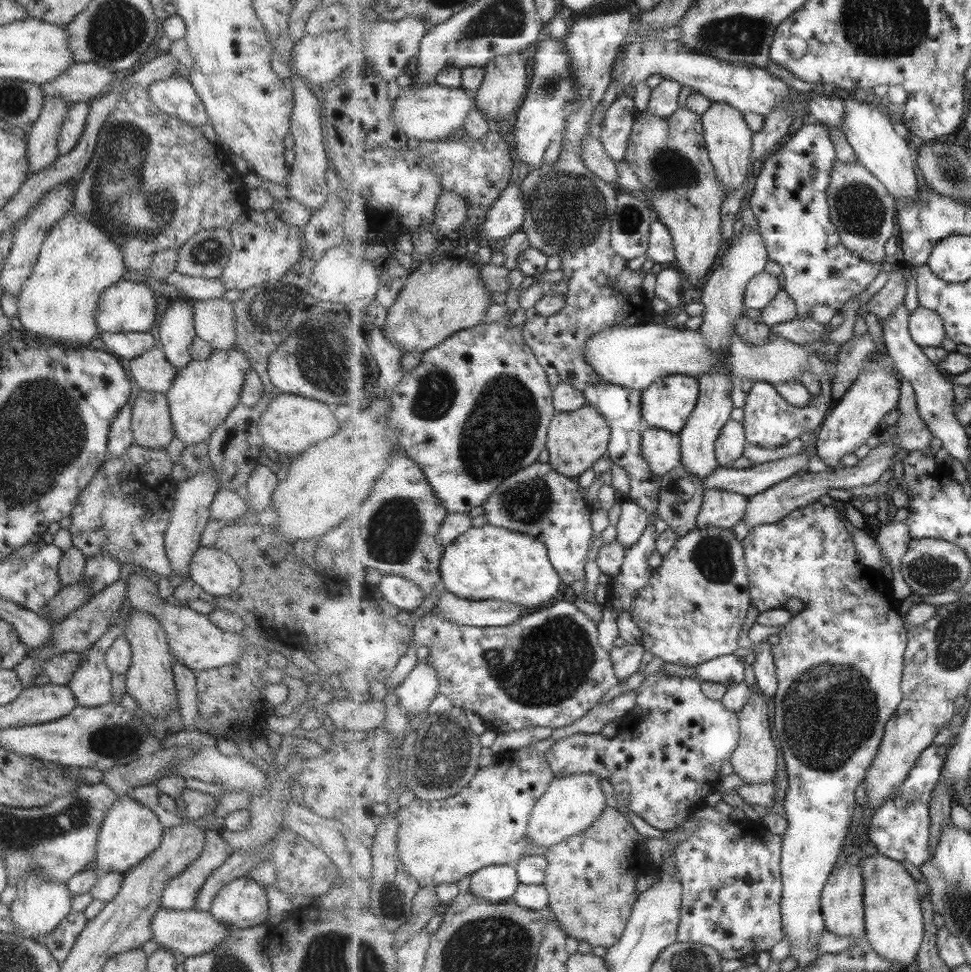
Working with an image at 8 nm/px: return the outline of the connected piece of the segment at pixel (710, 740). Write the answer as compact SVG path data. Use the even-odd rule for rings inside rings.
M653 673L645 678L635 691L637 693L636 705L632 708L631 713L627 714L627 716L619 722L619 730L614 737L605 737L600 733L583 733L559 739L559 741L546 752L547 762L551 764L551 768L553 768L553 772L557 774L557 778L577 774L595 774L595 776L601 776L601 778L607 780L614 787L615 798L619 804L633 811L651 826L664 832L671 831L678 828L681 823L689 818L689 814L692 814L689 810L691 810L693 806L697 806L699 802L705 800L705 796L709 796L709 794L713 793L713 790L717 790L717 782L711 782L711 780L719 780L719 778L721 778L721 768L723 768L723 764L725 764L727 760L731 760L733 753L737 750L737 747L739 747L742 735L740 726L741 716L739 713L727 708L722 701L709 698L702 690L702 683L699 682L699 680L695 680L695 678L667 677L667 674Z

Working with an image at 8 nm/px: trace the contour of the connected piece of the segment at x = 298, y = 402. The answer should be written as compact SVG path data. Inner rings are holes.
M287 393L274 395L265 411L261 413L259 434L263 447L271 459L281 454L293 456L302 453L305 448L333 436L340 428L341 423L331 412L331 407L319 400L305 398Z

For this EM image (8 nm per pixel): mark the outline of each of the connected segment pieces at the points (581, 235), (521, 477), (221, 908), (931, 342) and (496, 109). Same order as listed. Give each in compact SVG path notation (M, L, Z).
M619 10L569 22L564 42L568 49L570 66L578 89L576 90L578 108L567 118L565 134L560 137L562 139L562 150L558 159L554 163L542 164L540 168L535 168L522 184L522 198L525 200L526 210L522 230L529 234L531 247L538 248L547 256L557 255L561 257L560 269L564 273L562 281L568 284L568 291L566 292L567 306L553 316L535 314L533 318L526 322L522 332L527 344L534 349L538 361L543 365L543 368L546 368L547 376L551 381L551 388L555 388L557 383L571 383L583 392L589 405L595 405L595 408L602 411L601 415L611 425L608 460L622 467L630 476L630 490L627 499L643 505L649 515L655 517L658 515L657 508L659 506L659 494L662 490L662 477L653 474L651 465L649 465L649 461L645 461L643 449L641 449L644 427L646 426L642 413L642 391L609 383L591 367L591 363L587 361L587 355L585 355L587 340L599 335L599 332L616 327L630 328L647 325L651 318L657 315L653 311L651 299L645 297L645 290L643 290L646 273L641 269L631 270L627 265L628 260L619 256L619 253L611 246L611 226L613 214L617 212L617 198L620 191L615 185L609 184L596 176L581 157L583 136L592 132L590 131L591 120L595 116L597 106L605 98L605 92L609 90L615 60L621 53L625 38L627 38L627 34L633 26L633 19L633 15L628 10Z
M535 462L507 477L483 504L489 525L521 532L542 541L551 555L564 586L585 578L585 563L592 544L593 522L591 505L585 502L584 490L551 466L550 462Z
M246 876L234 878L217 891L207 911L226 927L257 926L268 917L264 887Z
M920 305L910 314L910 331L913 340L922 347L943 346L941 342L947 336L941 315Z
M522 52L515 55L494 58L488 65L483 86L476 92L475 96L478 102L477 110L485 114L489 120L497 124L506 119L510 122L509 116L515 114L515 110L520 111L525 94L528 93L529 70L527 70L526 63L525 52Z

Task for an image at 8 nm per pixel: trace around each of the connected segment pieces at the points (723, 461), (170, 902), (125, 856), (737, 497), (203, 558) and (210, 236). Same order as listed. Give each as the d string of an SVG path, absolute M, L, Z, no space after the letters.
M731 419L723 427L716 446L719 466L733 466L737 459L743 457L745 442L747 442L747 439L743 423Z
M205 830L203 837L205 844L199 856L165 884L160 900L163 908L173 911L195 908L197 891L205 884L205 879L234 852L221 831Z
M121 795L106 811L97 831L95 860L93 869L98 873L124 873L132 869L139 861L157 848L163 837L163 827L159 824L155 812L132 800L131 795Z
M706 489L697 527L699 530L707 527L735 529L746 518L747 504L748 496L725 489Z
M199 546L188 565L189 578L214 598L230 596L241 585L241 570L221 550Z
M230 228L196 232L179 247L175 272L187 276L215 279L221 276L231 253Z

